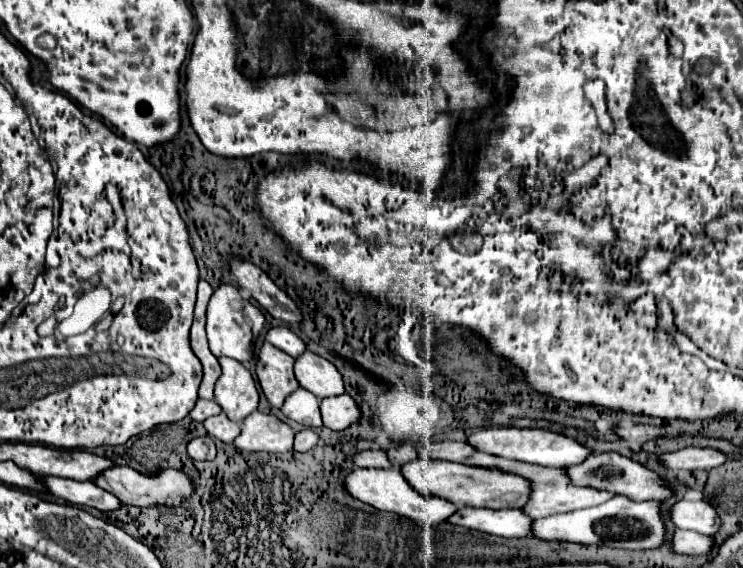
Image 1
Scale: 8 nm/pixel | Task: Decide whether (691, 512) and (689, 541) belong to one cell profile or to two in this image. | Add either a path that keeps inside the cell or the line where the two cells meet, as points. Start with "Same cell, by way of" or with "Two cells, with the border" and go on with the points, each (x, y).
Two cells, with the border (678, 529), (695, 531), (699, 534), (704, 534), (713, 537)

